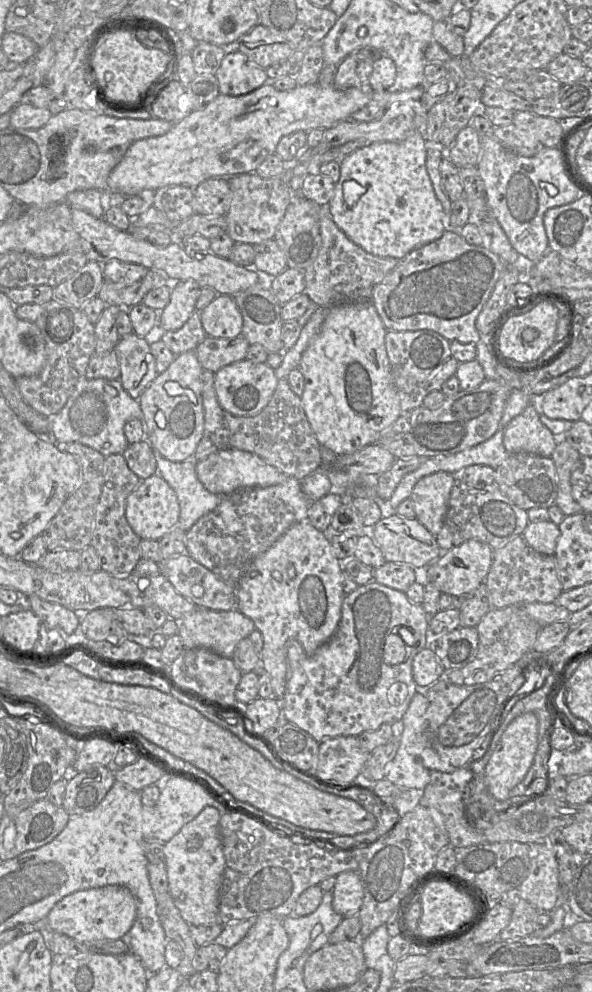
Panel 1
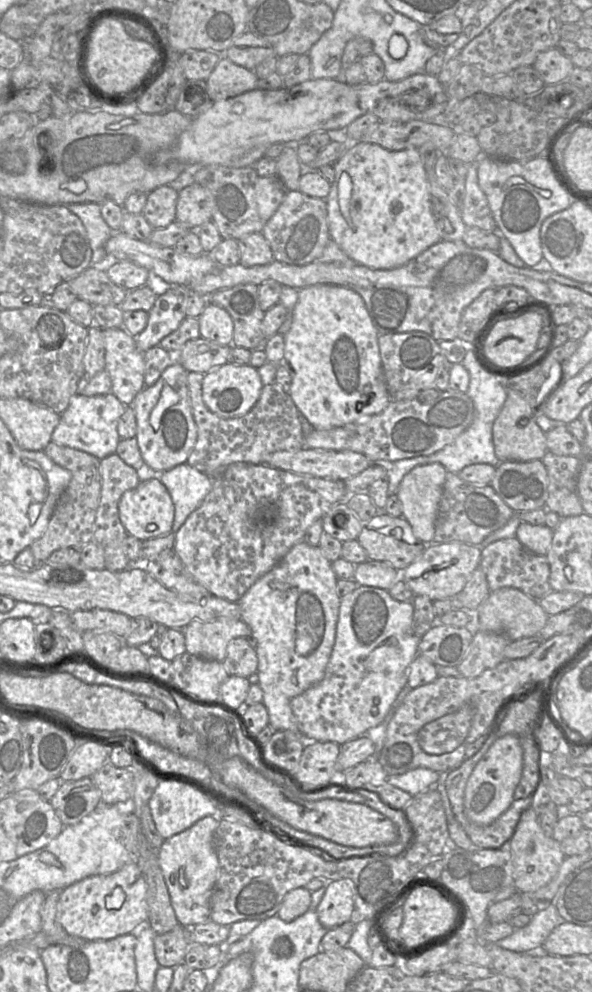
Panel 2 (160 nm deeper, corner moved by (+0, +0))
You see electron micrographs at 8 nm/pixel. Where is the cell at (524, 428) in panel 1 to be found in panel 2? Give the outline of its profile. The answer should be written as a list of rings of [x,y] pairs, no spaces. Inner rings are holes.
[[[506,388],[507,399],[493,426],[493,443],[500,462],[542,460],[548,452],[546,433],[536,423],[537,412],[518,392]]]

